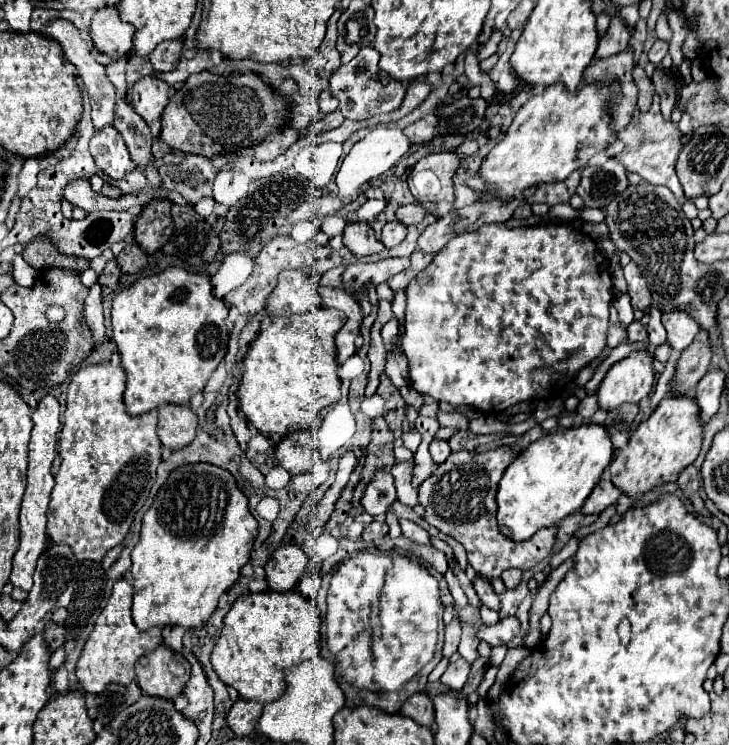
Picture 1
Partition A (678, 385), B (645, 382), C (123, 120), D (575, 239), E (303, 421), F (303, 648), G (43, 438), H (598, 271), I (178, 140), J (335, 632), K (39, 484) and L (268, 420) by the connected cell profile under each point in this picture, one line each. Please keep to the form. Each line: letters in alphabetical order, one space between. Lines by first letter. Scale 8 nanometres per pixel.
A
B
C
D H
E L
F
G K
I
J

